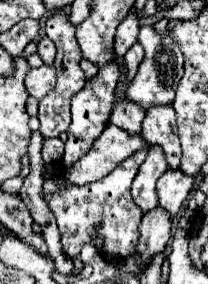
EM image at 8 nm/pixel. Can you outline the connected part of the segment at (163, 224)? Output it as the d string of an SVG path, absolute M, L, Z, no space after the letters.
M160 207L148 211L140 223L140 239L138 239L138 253L142 261L148 261L152 255L162 253L168 247L172 233L172 217L162 213Z

